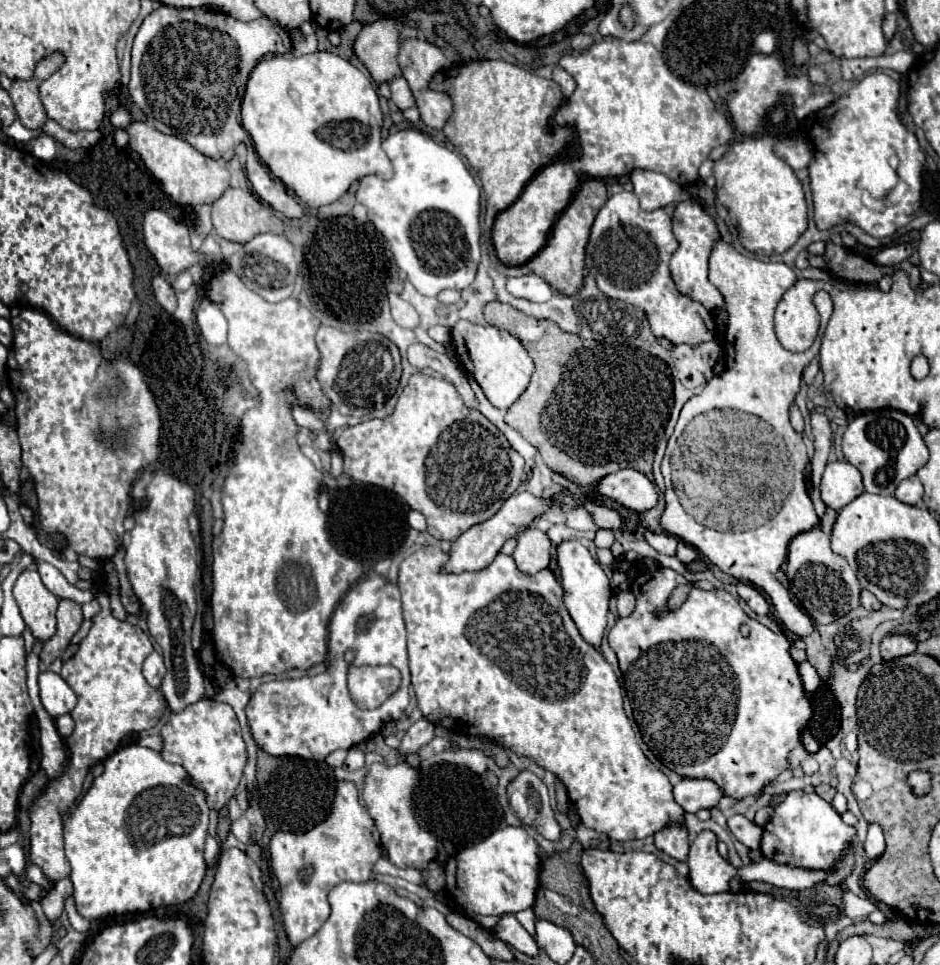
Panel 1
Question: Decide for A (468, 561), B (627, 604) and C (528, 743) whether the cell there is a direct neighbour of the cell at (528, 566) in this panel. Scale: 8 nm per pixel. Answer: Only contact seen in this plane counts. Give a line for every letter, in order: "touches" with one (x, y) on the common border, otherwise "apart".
A: touches (521, 530)
B: apart
C: touches (523, 571)

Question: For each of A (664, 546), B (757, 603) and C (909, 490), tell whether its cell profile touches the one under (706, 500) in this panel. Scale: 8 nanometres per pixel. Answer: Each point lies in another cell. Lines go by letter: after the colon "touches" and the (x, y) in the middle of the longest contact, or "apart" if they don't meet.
A: touches (672, 534)
B: touches (761, 592)
C: apart

